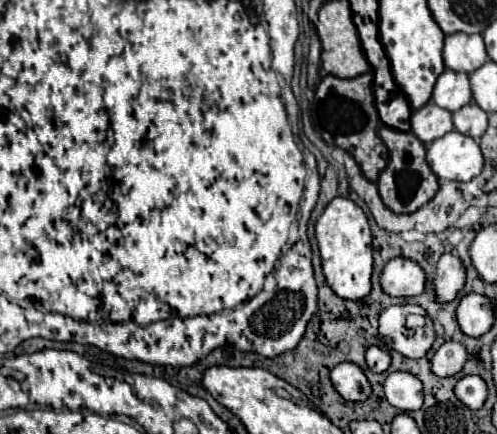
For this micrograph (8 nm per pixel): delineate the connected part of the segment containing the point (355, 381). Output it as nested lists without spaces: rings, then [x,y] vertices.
[[[351,362],[337,364],[331,370],[331,382],[341,398],[349,402],[361,402],[371,394],[371,386],[363,374],[363,370]]]

